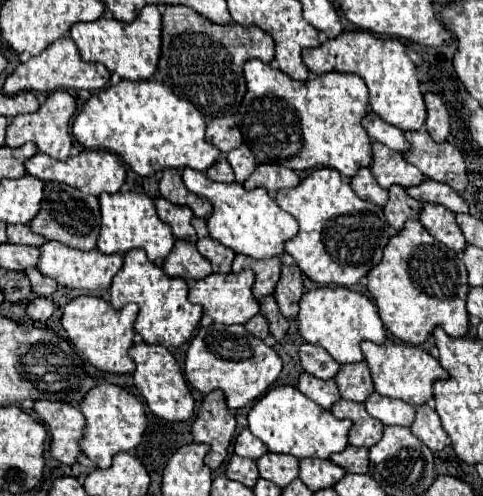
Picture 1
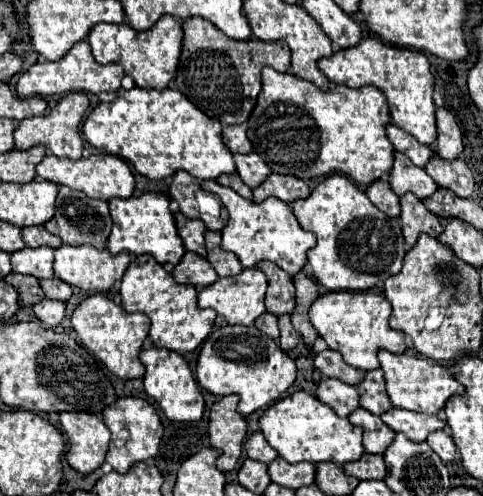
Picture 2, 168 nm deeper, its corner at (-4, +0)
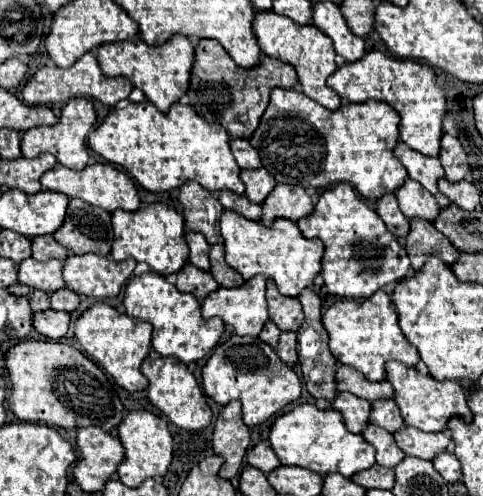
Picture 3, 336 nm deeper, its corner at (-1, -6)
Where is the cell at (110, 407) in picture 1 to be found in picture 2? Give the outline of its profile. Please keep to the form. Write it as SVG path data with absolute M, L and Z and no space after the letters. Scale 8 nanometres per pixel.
M121 396L113 402L113 406L103 410L101 414L103 414L103 422L111 430L107 462L113 466L113 470L117 470L119 474L125 474L131 468L131 464L143 462L147 458L155 458L163 436L163 424L155 408L147 400L141 400L135 396Z

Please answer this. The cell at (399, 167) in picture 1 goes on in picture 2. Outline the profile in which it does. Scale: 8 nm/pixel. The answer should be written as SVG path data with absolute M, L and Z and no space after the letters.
M395 152L395 162L389 172L389 184L397 196L413 192L417 198L429 198L437 190L435 180L401 152Z

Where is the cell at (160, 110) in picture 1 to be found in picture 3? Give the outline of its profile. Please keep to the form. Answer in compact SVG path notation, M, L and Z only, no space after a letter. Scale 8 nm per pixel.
M152 102L128 104L106 116L90 134L88 146L110 164L124 168L150 192L168 192L180 188L186 180L196 180L208 192L230 190L244 194L240 166L232 156L228 132L220 124L200 118L188 104L174 104L168 114L162 114Z

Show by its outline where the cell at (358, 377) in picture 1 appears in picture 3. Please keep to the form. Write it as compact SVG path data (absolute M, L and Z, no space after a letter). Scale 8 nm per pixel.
M376 400L372 402L372 412L370 412L370 422L388 430L388 432L398 432L404 428L404 420L400 416L400 410L396 408L394 400Z

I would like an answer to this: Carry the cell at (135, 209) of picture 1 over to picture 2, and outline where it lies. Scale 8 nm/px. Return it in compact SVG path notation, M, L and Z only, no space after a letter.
M145 192L141 196L131 198L113 198L109 200L113 228L107 240L107 250L111 254L119 254L123 250L131 254L151 254L159 264L177 264L185 254L183 240L177 234L173 214L169 210L169 200L157 192Z

